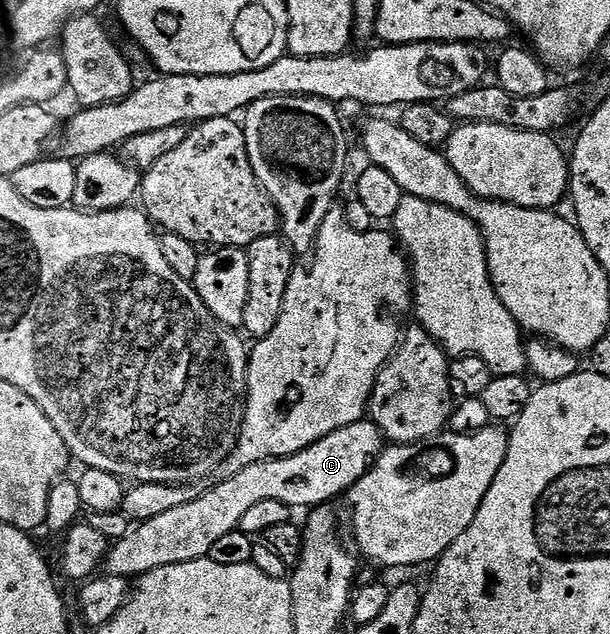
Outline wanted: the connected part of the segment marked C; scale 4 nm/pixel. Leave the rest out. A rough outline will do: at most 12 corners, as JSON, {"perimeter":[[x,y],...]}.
{"perimeter":[[371,421],[246,465],[109,546],[132,581],[205,558],[261,501],[343,496],[385,450]]}

